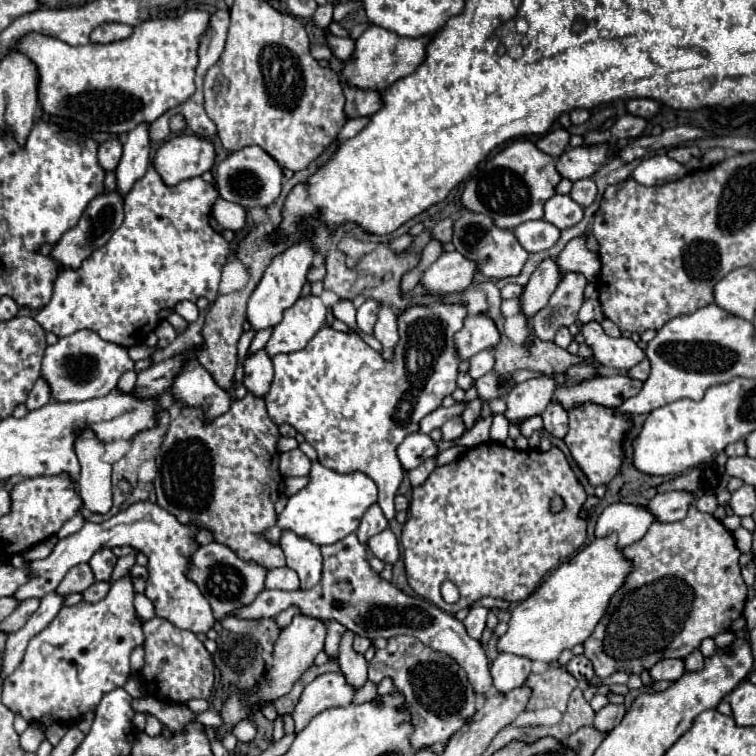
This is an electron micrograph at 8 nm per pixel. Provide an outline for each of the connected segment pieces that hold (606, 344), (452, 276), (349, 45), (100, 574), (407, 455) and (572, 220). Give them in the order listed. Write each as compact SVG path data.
M586 322L582 324L582 334L586 338L586 344L594 350L594 360L608 368L618 370L630 370L638 362L646 358L644 350L632 340L632 338L610 338L602 330L598 322Z
M444 252L422 276L422 286L428 292L454 294L466 290L474 274L478 272L478 262L454 252Z
M328 36L326 38L328 46L332 48L334 56L340 60L350 60L350 56L354 54L354 40L352 38L338 38L338 36Z
M98 550L98 554L94 554L90 558L90 566L94 570L96 580L110 580L112 568L116 566L116 556L112 550Z
M414 432L404 438L404 442L398 446L398 458L404 466L404 470L412 470L418 464L422 464L426 458L432 458L438 454L438 444L422 432Z
M554 194L544 204L544 220L552 222L560 230L576 226L582 220L582 216L584 216L584 208L566 194Z

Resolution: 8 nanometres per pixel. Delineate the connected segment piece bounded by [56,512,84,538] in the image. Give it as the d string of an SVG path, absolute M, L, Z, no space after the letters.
M78 512L74 518L70 518L60 530L58 530L58 538L64 538L64 536L70 536L70 534L74 534L74 532L78 532L80 528L84 526L84 516L82 516L82 512Z

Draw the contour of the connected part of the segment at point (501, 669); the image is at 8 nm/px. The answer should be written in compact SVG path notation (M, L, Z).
M498 654L490 666L494 688L498 692L508 692L522 686L530 674L530 666L530 658L518 658L516 654Z

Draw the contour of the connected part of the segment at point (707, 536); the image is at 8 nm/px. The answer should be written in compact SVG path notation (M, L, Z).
M690 506L688 510L688 516L684 520L678 520L678 522L654 522L650 526L650 530L644 534L642 540L626 546L622 550L634 564L634 572L628 574L626 582L622 584L622 588L612 596L610 604L608 604L608 610L604 614L604 618L598 622L598 626L594 628L592 636L584 642L584 656L594 664L594 670L596 670L596 676L598 678L608 678L610 674L614 672L634 672L634 674L640 674L642 668L652 668L658 660L662 658L686 658L692 650L700 648L700 642L704 638L714 638L716 634L720 632L726 632L730 628L730 622L734 618L740 618L742 616L742 610L744 610L744 604L746 604L746 584L742 580L742 574L740 574L740 550L736 548L736 540L732 536L730 530L726 530L722 526L720 520L716 520L712 514L706 514L706 512L700 512L696 506Z

